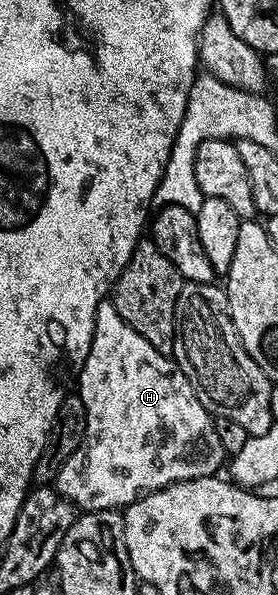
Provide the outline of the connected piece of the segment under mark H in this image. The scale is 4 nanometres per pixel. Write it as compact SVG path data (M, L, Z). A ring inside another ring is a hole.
M111 301L101 303L95 313L95 333L91 341L91 349L87 353L87 361L81 367L79 387L80 383L79 394L87 409L87 429L83 433L83 441L79 445L79 449L75 449L75 453L71 453L71 457L67 457L63 469L57 475L55 490L62 499L68 499L74 507L82 512L124 509L130 503L134 503L136 499L142 499L150 491L158 491L179 481L191 481L208 475L216 476L220 472L217 471L220 467L222 470L227 456L223 445L219 445L219 433L215 433L214 416L209 408L203 406L199 397L195 397L195 389L191 389L191 381L187 381L187 377L179 370L176 362L170 356L159 353L159 349L155 349L155 345L151 345L151 341L143 341L143 337L139 337L139 333L135 333L135 329L131 329L131 325L127 325L127 321L123 321L123 317L119 317L115 305Z

